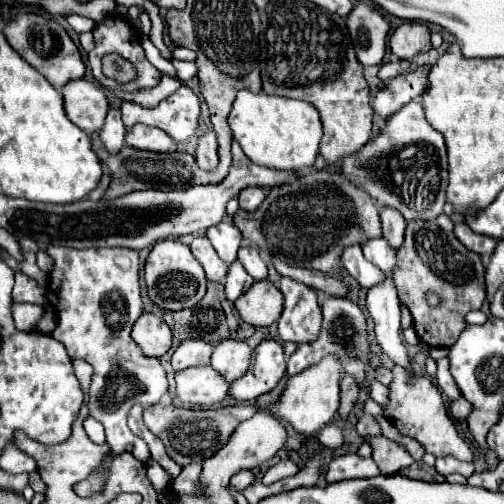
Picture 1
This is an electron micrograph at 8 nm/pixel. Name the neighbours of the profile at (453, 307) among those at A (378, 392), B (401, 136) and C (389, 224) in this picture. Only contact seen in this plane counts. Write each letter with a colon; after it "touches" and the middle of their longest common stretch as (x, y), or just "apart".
A: apart
B: touches (421, 220)
C: touches (404, 237)

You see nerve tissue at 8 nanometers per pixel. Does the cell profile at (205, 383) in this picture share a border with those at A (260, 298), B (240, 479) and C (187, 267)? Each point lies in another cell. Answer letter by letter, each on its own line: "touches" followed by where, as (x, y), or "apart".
A: apart
B: apart
C: apart

